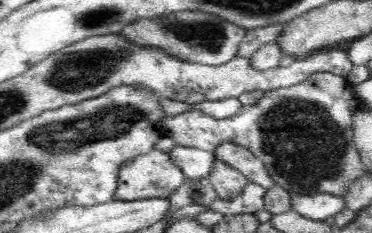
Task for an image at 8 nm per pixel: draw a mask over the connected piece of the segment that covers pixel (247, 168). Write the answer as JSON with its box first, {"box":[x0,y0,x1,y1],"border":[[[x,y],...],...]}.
{"box":[214,141,276,190],"border":[[[228,141],[218,146],[214,155],[221,162],[229,164],[238,172],[244,174],[248,182],[259,184],[266,190],[276,185],[275,180],[269,175],[265,167],[265,162],[254,156],[252,151],[244,148],[244,146]]]}

